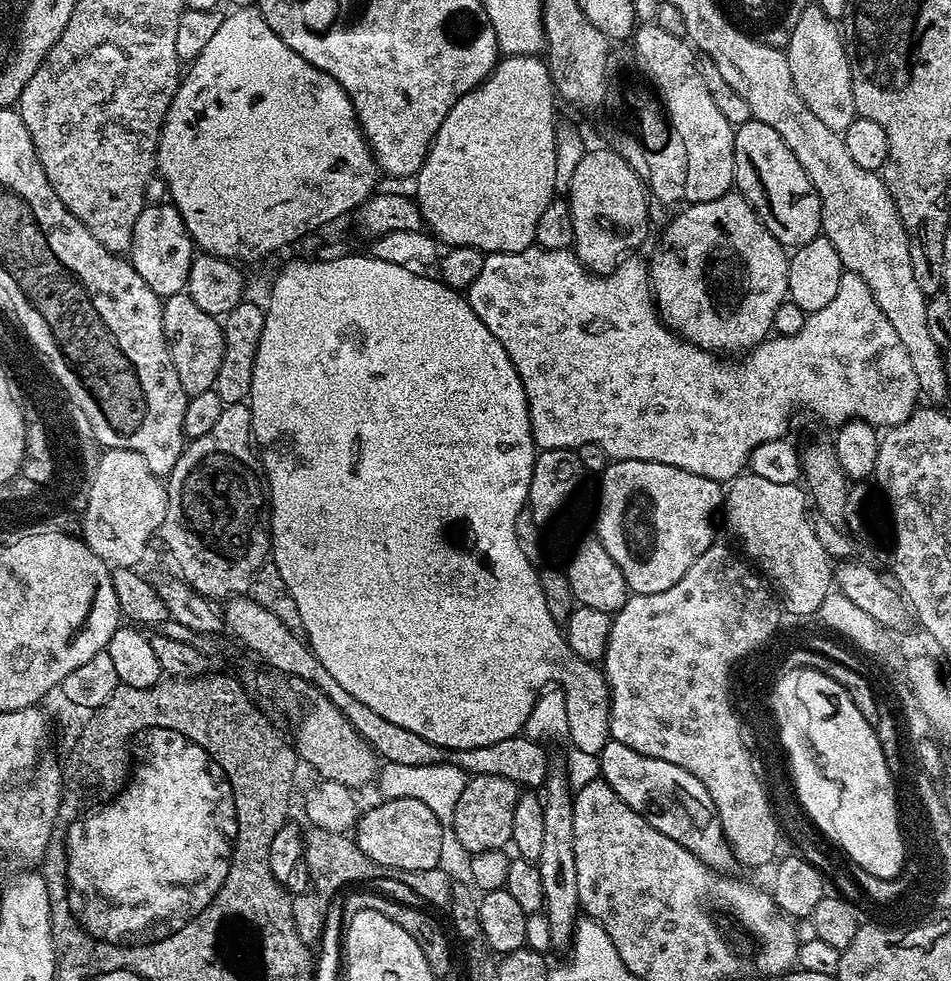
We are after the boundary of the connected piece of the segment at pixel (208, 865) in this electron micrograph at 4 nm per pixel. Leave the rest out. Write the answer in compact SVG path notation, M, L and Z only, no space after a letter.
M150 729L139 737L141 764L135 765L134 771L124 788L115 793L103 807L102 813L92 820L83 820L67 825L64 836L64 856L68 859L68 877L66 883L71 889L68 894L69 900L80 905L78 912L84 916L82 922L88 921L86 929L96 932L96 935L107 937L112 943L121 943L125 937L133 937L137 942L151 942L167 940L170 934L182 930L191 923L201 910L211 902L218 894L222 882L226 882L226 874L230 870L232 850L236 839L236 807L232 797L232 783L226 778L222 766L182 734L168 729Z

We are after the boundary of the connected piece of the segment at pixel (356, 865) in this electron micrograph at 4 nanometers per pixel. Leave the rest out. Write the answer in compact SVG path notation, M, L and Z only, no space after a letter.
M309 827L304 832L304 867L308 870L308 878L311 887L314 889L315 895L321 898L329 898L335 894L339 888L344 888L347 884L350 886L360 886L363 880L384 880L389 876L392 880L397 880L400 884L405 884L414 895L425 905L433 904L440 910L447 909L450 898L452 897L453 877L448 877L447 867L441 866L431 868L430 870L394 870L386 866L378 866L378 862L374 862L374 858L366 858L366 854L362 854L362 850L356 845L355 839L351 835L343 832L335 832L334 830L322 830L321 828Z

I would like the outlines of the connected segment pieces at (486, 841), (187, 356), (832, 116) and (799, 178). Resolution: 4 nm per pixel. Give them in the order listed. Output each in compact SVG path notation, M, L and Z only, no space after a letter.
M473 776L467 781L462 796L454 809L450 832L468 851L495 852L503 849L511 841L514 830L514 806L518 802L521 789L514 782L497 776Z
M187 291L167 297L163 305L162 326L174 370L178 370L178 382L182 382L182 390L189 396L213 391L218 378L218 366L222 366L224 349L224 329L221 321L200 309Z
M815 3L802 10L802 16L790 34L787 46L790 74L794 74L794 86L802 94L802 102L810 106L814 118L818 118L830 130L843 134L857 120L852 85L852 63L848 61L845 37L840 36L839 23L823 12Z
M753 119L739 125L735 134L734 184L760 215L766 230L770 230L770 234L785 246L799 246L821 235L820 199L790 146L786 146L786 142L778 138L778 133L766 126L766 122Z

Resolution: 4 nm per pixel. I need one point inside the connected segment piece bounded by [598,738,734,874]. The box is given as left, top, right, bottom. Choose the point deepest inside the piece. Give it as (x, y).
(671, 799)

